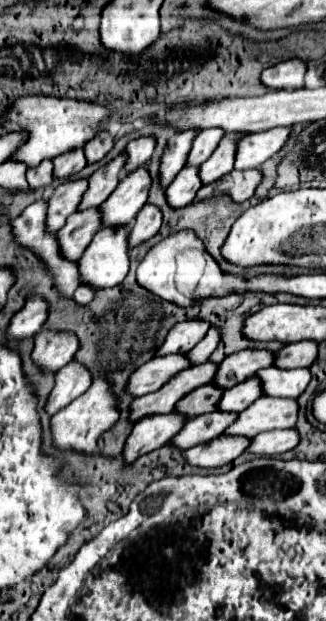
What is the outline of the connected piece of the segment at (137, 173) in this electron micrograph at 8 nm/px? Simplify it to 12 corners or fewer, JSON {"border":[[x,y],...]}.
{"border":[[146,164],[126,174],[100,206],[104,224],[130,224],[146,204]]}

